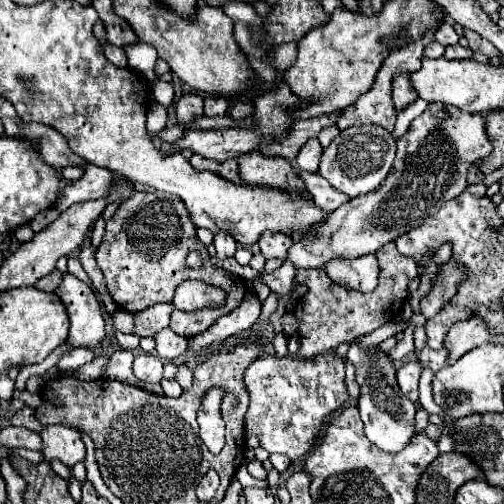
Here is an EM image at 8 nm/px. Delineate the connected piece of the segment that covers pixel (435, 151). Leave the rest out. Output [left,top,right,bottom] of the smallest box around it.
[286,103,492,269]

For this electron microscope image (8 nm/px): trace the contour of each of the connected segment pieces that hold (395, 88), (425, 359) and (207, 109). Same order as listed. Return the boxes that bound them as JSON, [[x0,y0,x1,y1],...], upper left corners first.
[[392,75,416,111],[414,347,446,373],[204,95,228,117]]

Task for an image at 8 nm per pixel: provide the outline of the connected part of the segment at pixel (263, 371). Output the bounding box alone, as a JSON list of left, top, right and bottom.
[244,351,350,461]

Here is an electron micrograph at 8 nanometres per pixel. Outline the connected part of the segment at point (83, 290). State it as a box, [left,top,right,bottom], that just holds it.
[56,273,106,349]

